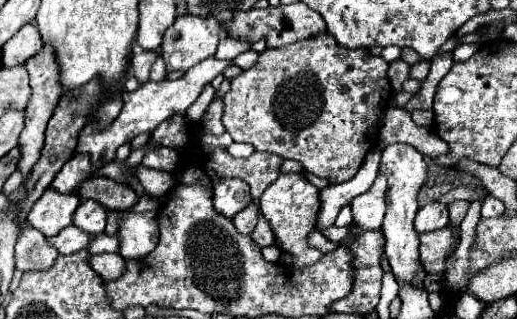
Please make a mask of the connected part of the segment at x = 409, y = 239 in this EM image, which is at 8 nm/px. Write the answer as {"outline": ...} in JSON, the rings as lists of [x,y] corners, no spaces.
{"outline":[[[393,143],[383,149],[381,157],[381,167],[379,173],[387,177],[387,215],[383,221],[383,235],[385,235],[385,255],[389,259],[389,265],[397,277],[397,281],[407,281],[411,283],[417,265],[419,265],[419,233],[413,225],[415,213],[419,209],[417,205],[417,193],[421,191],[423,183],[427,181],[429,169],[427,163],[423,161],[423,155],[407,145],[407,143]]]}

